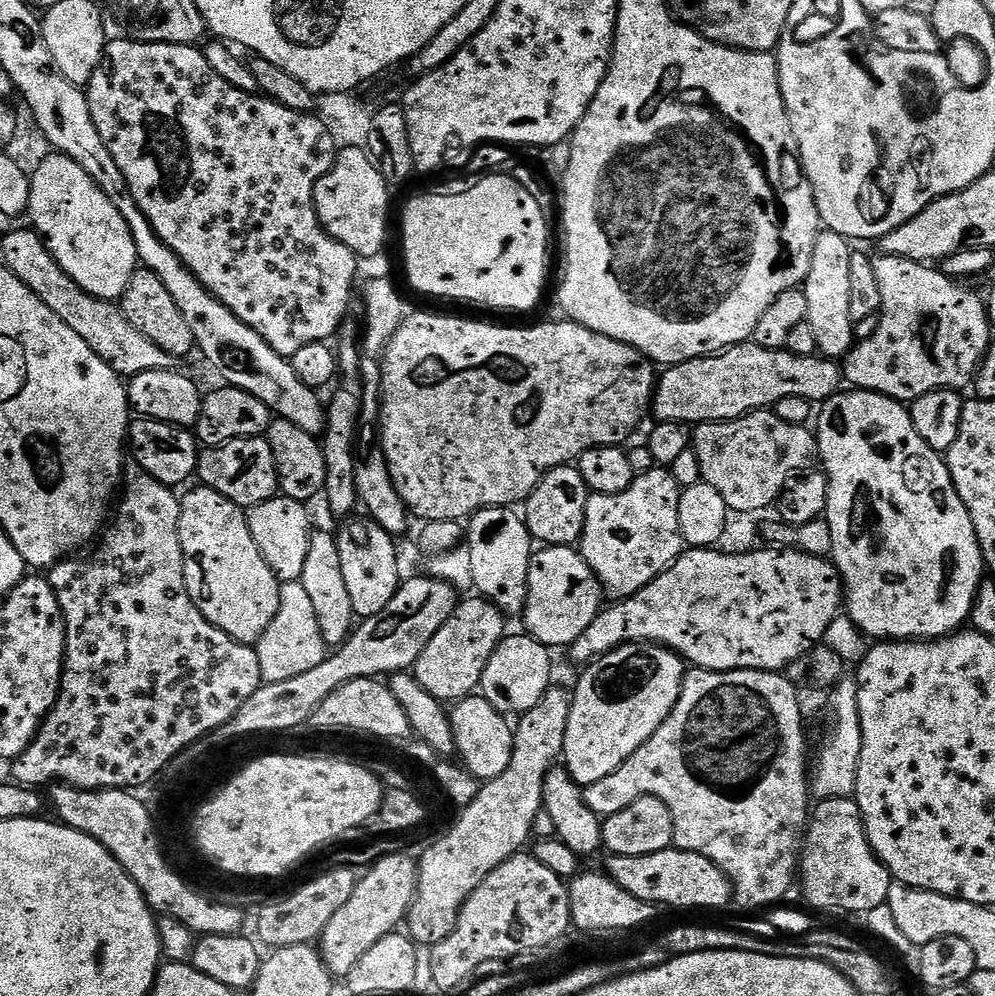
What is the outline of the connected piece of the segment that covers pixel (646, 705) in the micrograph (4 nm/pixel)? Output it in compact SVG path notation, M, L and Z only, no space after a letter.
M619 644L605 656L599 656L579 673L576 687L572 692L572 709L566 726L566 742L562 753L563 763L576 783L587 786L614 774L622 762L634 754L652 735L658 726L674 710L680 697L686 675L686 661L670 648L660 644Z

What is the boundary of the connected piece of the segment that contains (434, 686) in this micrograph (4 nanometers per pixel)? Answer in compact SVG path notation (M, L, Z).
M461 599L457 603L454 614L448 619L446 626L442 626L442 630L438 630L434 638L430 638L426 650L422 650L415 662L416 680L427 692L434 694L438 701L455 702L473 695L480 687L486 662L490 662L494 650L506 635L504 613L489 600L475 599Z

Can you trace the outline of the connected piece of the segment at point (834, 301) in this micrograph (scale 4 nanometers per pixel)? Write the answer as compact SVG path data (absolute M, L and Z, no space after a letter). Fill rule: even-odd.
M821 231L820 237L814 242L814 258L810 258L810 274L803 282L808 307L806 323L814 326L814 338L818 338L819 355L825 358L843 358L852 351L854 325L850 318L850 258L854 251L847 236L839 236L837 232Z

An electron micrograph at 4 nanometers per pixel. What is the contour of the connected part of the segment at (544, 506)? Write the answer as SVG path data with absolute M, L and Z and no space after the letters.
M564 464L562 467L546 473L542 482L538 482L536 489L528 495L527 500L522 504L524 524L528 527L533 541L550 548L579 545L580 535L584 533L586 526L589 495L579 467Z

